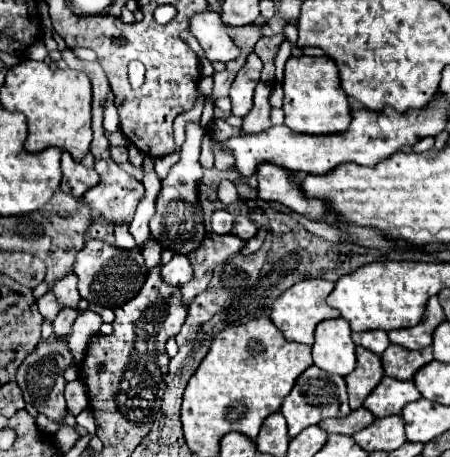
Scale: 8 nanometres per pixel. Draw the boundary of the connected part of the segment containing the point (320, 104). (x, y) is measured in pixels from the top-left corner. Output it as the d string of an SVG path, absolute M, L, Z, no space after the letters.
M291 57L285 65L285 79L283 79L283 111L285 111L285 125L295 133L309 133L309 135L327 135L327 133L341 133L349 127L351 121L351 105L341 89L339 69L331 57Z

